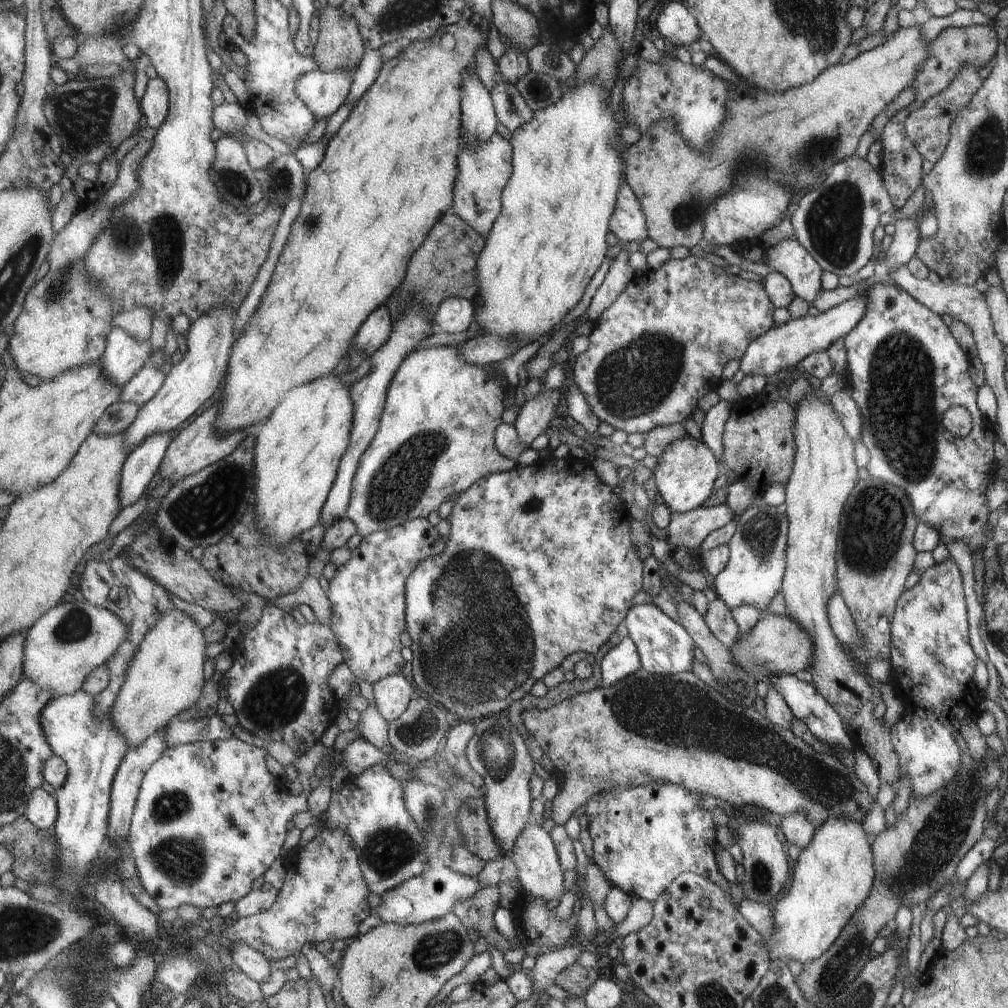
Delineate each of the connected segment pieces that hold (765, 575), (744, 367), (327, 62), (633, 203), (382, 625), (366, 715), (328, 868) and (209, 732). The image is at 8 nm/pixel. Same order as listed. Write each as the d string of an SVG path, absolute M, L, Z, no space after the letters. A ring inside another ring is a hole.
M761 500L759 506L749 506L741 516L735 518L737 528L733 532L733 538L727 542L729 562L713 578L713 590L717 596L721 596L727 608L747 602L765 612L771 596L779 592L781 576L785 576L787 566L789 518L785 514L785 504L769 506Z
M857 294L825 312L819 312L817 316L803 316L803 318L789 320L769 330L769 334L761 334L761 338L753 342L747 354L741 358L739 370L743 372L743 376L745 374L773 376L779 368L797 366L797 362L801 362L801 358L805 358L807 354L825 352L829 346L833 346L833 342L837 342L837 338L845 338L845 334L849 334L857 326L857 322L861 322L865 310L869 310L869 294L861 294L861 296Z
M323 4L319 10L319 40L315 42L315 60L321 72L355 66L365 52L361 22L343 10L343 4Z
M627 182L621 184L621 192L617 194L617 214L611 218L609 230L619 238L621 244L631 248L637 248L637 244L641 244L649 234L649 222L645 220L641 202L637 196L633 196Z
M427 518L409 520L365 536L363 544L351 552L349 562L341 564L329 580L331 622L327 626L337 636L341 652L345 652L345 664L357 680L375 686L385 676L405 670L401 634L409 632L407 578L423 558L443 548L445 540L441 536L437 538L437 528Z
M369 702L361 714L363 714L363 718L355 730L361 730L363 736L367 738L367 742L371 742L375 748L379 748L381 752L391 756L391 752L395 748L391 746L391 740L389 740L389 734L391 734L389 720L381 714L377 704L369 704Z
M321 830L321 834L309 842L301 852L293 852L287 856L287 866L289 866L289 876L285 880L283 890L277 896L275 906L269 912L261 912L249 918L241 918L235 922L231 928L227 928L223 942L229 948L231 940L245 940L253 948L257 948L267 960L283 960L289 958L293 952L303 950L305 942L335 942L335 940L345 940L351 942L359 934L359 924L367 918L373 916L373 910L369 908L367 896L369 896L369 886L363 878L361 872L361 862L357 856L357 850L353 846L353 840L341 832L341 830Z
M223 716L203 718L203 720L173 720L169 726L169 746L189 744L199 740L231 740L235 738L233 728L225 722Z

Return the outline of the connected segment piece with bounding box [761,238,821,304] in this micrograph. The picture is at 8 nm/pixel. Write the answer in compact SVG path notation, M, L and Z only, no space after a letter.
M783 238L773 246L765 246L761 262L773 272L785 276L791 282L795 298L801 298L807 304L821 290L821 268L799 240Z

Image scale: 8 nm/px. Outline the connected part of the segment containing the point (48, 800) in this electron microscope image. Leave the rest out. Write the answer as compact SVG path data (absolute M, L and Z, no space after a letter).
M45 788L35 790L27 808L27 818L39 830L51 830L59 820L59 802L57 796L51 796Z

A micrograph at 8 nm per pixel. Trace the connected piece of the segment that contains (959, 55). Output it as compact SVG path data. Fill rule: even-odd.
M971 24L965 28L945 28L931 40L929 58L927 62L921 64L921 72L917 74L917 78L913 78L913 84L911 84L911 88L915 90L915 100L909 106L897 110L887 120L887 124L883 126L879 134L881 154L883 154L881 180L895 210L903 208L905 200L915 192L915 188L919 188L919 180L923 178L921 154L917 154L917 148L913 146L913 142L909 142L909 136L905 134L905 118L909 118L911 110L921 108L925 100L933 98L935 94L941 94L949 86L949 82L953 82L953 78L957 78L957 74L963 72L965 66L973 66L979 72L983 66L993 62L993 58L997 56L997 46L999 46L999 40L997 40L995 28L981 26L981 24Z

